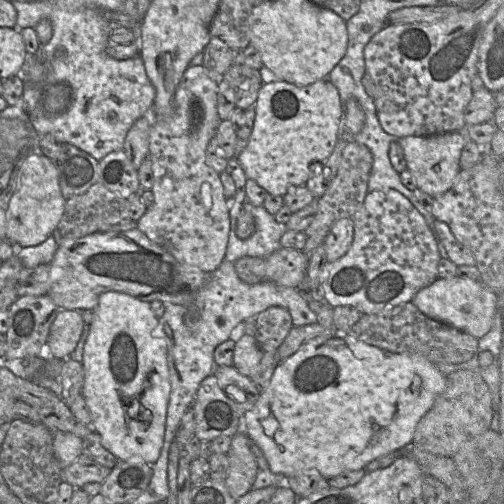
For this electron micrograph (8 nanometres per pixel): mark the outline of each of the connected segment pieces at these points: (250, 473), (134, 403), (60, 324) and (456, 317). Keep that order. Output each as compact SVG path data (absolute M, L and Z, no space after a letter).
M245 433L232 437L227 453L229 470L225 485L230 495L238 500L251 489L256 479L257 462L251 449L251 440Z
M117 291L104 292L99 296L84 345L82 395L91 412L94 431L101 437L101 444L119 461L140 456L153 465L160 457L171 389L167 352L167 341L160 334L159 319L149 302Z
M60 310L50 329L46 355L54 359L70 357L81 338L84 324L79 311Z
M437 278L420 289L411 302L425 315L451 325L480 339L489 332L499 310L499 296L478 279Z

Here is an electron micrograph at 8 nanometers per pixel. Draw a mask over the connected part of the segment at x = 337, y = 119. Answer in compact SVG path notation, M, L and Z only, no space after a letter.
M268 78L263 83L254 106L253 130L238 161L248 179L256 181L268 194L284 196L291 187L305 185L312 167L331 155L339 140L343 104L338 89L328 79L298 86L280 79Z

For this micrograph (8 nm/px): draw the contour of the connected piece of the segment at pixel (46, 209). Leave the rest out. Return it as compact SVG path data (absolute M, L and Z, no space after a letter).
M40 151L31 153L18 169L16 189L6 211L6 239L22 248L43 243L59 223L65 203L53 161Z

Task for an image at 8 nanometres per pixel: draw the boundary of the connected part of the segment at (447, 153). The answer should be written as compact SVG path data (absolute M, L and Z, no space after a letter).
M463 131L431 136L406 136L398 141L403 149L406 167L412 173L418 189L432 197L450 189L460 171L461 152L467 141Z

